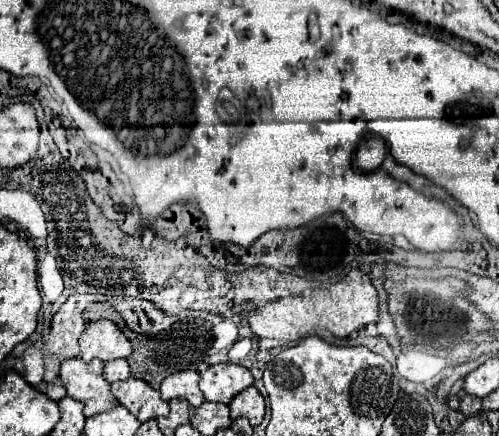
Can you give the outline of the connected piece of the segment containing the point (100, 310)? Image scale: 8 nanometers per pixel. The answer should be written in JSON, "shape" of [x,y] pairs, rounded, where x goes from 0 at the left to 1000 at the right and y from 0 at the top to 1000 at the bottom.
{"shape":[[[190,693],[190,697],[182,697],[182,702],[166,716],[166,729],[170,729],[174,739],[198,734],[198,729],[214,729],[214,734],[230,739],[230,743],[259,771],[259,780],[275,780],[275,766],[255,752],[255,743],[251,743],[246,729],[238,725],[238,716],[234,716],[218,693]]]}

